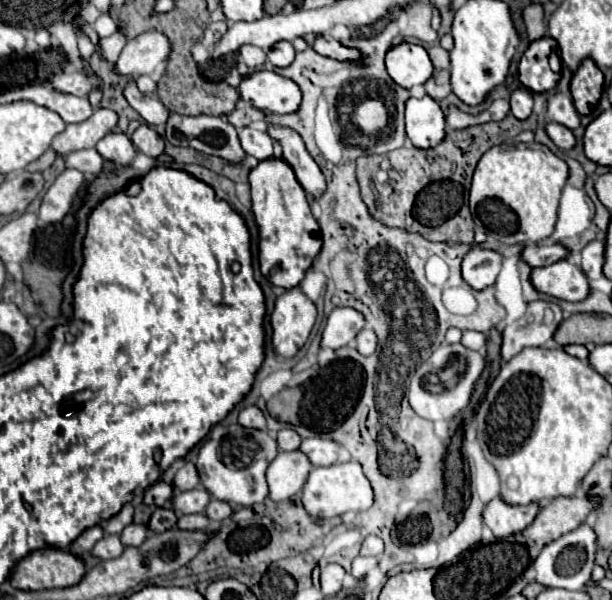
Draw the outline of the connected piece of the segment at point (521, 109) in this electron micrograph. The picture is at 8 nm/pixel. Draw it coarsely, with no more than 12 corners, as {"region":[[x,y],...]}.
{"region":[[525,87],[511,93],[511,113],[527,119],[533,111],[533,93]]}

